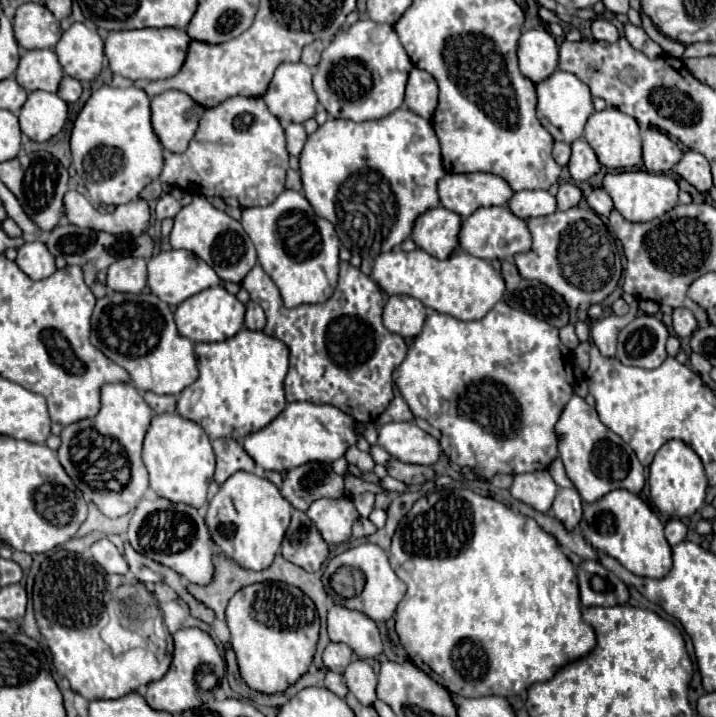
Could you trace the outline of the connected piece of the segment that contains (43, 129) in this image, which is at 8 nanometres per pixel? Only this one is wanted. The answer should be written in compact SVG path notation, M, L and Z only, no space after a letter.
M35 90L27 96L19 112L21 132L29 136L29 140L45 142L51 136L59 134L67 120L67 104L57 94Z

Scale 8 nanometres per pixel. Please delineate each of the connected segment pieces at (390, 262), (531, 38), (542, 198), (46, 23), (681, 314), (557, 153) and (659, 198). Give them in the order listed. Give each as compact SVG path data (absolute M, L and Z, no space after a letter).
M393 248L375 258L373 280L387 294L413 296L421 300L427 308L433 308L441 314L449 314L457 320L483 318L503 298L505 292L505 282L501 274L495 272L487 260L471 256L461 248L455 248L445 260L429 256L421 248L413 252L403 252L401 248Z
M533 28L521 34L517 56L521 74L537 84L551 76L557 68L559 50L553 36L545 28Z
M521 190L521 192L515 192L509 198L507 206L515 216L519 216L523 220L537 218L537 216L547 216L547 214L557 210L555 196L551 196L547 190Z
M27 2L17 8L13 30L17 42L27 50L51 48L61 38L61 26L57 18L43 4L35 2Z
M675 308L673 310L673 330L679 338L687 338L695 332L697 320L687 308Z
M555 142L555 146L553 146L553 158L555 158L555 162L559 166L567 166L569 156L571 156L571 146L565 144L565 142Z
M617 172L617 174L605 174L603 188L613 198L615 208L621 212L621 216L629 222L649 222L657 216L663 216L667 210L677 206L677 194L679 186L673 178L665 174L653 174L653 172Z

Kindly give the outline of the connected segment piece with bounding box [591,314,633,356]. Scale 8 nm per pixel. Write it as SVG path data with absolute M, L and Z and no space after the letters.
M633 314L627 316L607 316L599 318L593 328L591 328L591 340L599 348L603 356L615 356L615 346L617 346L617 334L619 330L633 320Z

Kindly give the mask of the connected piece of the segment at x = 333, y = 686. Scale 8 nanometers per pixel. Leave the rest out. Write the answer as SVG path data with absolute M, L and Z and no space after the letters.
M329 672L329 674L325 676L325 688L329 688L331 692L335 692L335 694L341 696L341 698L347 694L347 686L345 686L341 674L335 674L335 672Z

